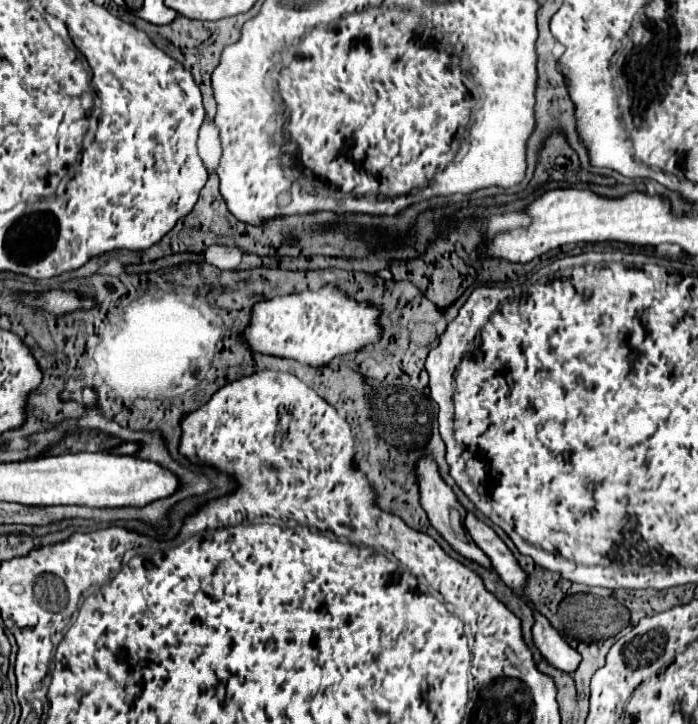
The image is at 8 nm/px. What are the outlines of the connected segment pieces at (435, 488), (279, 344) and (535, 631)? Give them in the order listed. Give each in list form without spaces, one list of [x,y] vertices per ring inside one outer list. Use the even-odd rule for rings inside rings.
[[[426,454],[422,456],[418,462],[416,462],[416,478],[418,478],[418,488],[420,488],[420,504],[430,520],[430,524],[438,530],[438,534],[452,546],[452,550],[456,550],[460,556],[464,556],[466,560],[472,560],[476,564],[480,564],[482,568],[488,568],[492,570],[492,564],[490,564],[490,558],[474,544],[474,540],[470,538],[470,534],[464,530],[464,516],[466,516],[466,510],[464,506],[458,502],[458,498],[454,496],[452,488],[442,480],[440,472],[438,472],[438,464]]]
[[[326,286],[322,290],[306,290],[302,294],[276,296],[258,302],[252,312],[252,322],[244,330],[250,348],[262,354],[294,358],[310,366],[326,366],[336,354],[356,352],[380,336],[376,324],[378,310],[364,302],[350,300],[344,292]]]
[[[534,612],[534,618],[536,624],[532,628],[532,640],[540,650],[542,658],[560,672],[568,672],[568,674],[576,672],[580,664],[580,654],[574,652],[566,644],[566,640],[562,640],[562,636],[558,636],[554,628],[550,628],[550,624],[546,624],[546,618],[538,616],[538,612]]]

